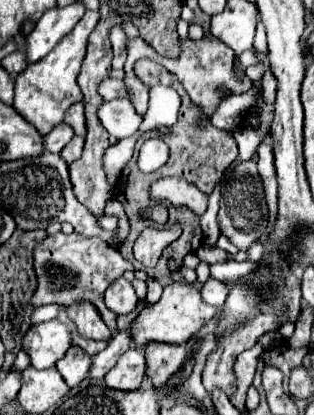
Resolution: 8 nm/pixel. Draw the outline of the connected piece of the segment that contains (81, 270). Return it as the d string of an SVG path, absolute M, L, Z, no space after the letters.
M62 231L56 235L46 237L40 245L34 247L34 273L38 279L38 285L34 289L34 295L30 299L32 307L42 305L60 305L66 309L72 303L88 301L96 305L102 321L116 331L116 315L104 305L102 297L106 287L124 275L124 271L134 269L132 263L128 263L116 249L112 249L108 243L96 237L82 237L82 235L64 235Z

